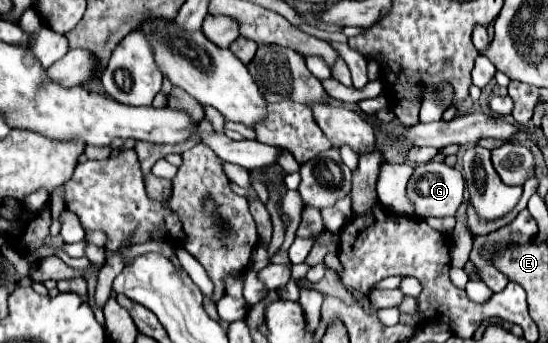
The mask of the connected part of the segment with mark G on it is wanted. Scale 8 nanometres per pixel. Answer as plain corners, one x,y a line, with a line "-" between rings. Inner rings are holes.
440,161
418,165
408,183
408,197
418,217
456,215
464,193
464,177

